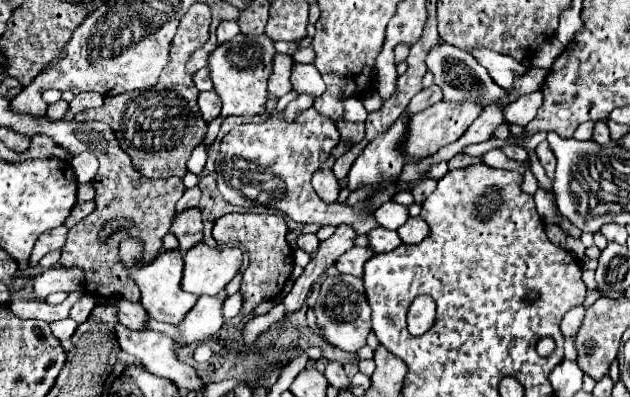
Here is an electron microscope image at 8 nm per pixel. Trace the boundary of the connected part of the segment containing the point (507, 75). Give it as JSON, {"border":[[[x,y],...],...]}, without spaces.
{"border":[[[475,48],[471,50],[471,54],[477,58],[477,62],[481,66],[485,66],[489,70],[489,76],[505,90],[513,90],[515,86],[515,78],[523,76],[529,72],[529,68],[509,56],[503,56],[499,52],[487,50],[487,48]]]}

